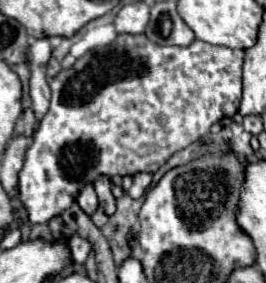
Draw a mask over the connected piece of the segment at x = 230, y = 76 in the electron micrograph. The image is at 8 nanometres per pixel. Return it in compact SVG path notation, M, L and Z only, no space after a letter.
M119 34L111 44L87 52L73 64L73 68L59 72L49 84L51 86L51 106L49 106L47 114L41 118L39 128L33 134L31 146L25 152L23 168L19 170L17 200L23 204L23 208L27 212L27 222L31 226L47 224L53 216L59 216L63 210L67 210L73 204L73 198L77 196L81 186L87 182L93 182L99 174L125 176L125 174L135 174L135 172L143 172L143 170L157 172L169 160L169 156L175 154L179 148L185 148L185 146L201 140L217 120L221 120L225 116L229 116L229 118L235 116L235 112L239 110L239 102L241 102L241 82L243 82L241 66L243 66L243 50L235 50L235 48L227 48L227 46L213 46L213 44L207 44L201 40L193 40L189 46L157 46L157 44L149 42L143 34L137 34L137 36Z

